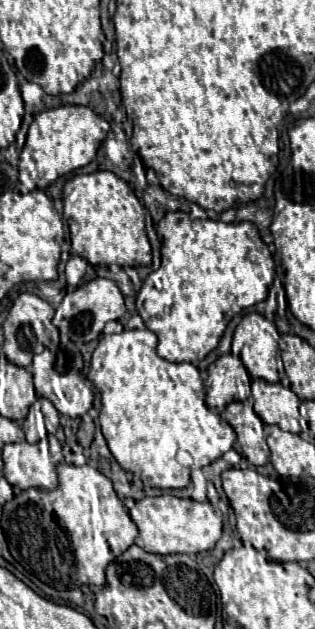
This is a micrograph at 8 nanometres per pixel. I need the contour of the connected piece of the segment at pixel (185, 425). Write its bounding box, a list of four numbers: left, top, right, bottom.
[87,330,235,488]

